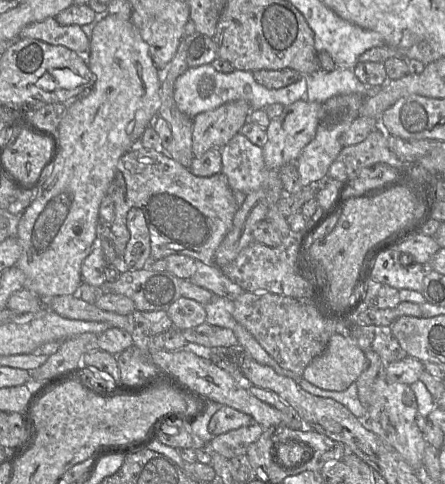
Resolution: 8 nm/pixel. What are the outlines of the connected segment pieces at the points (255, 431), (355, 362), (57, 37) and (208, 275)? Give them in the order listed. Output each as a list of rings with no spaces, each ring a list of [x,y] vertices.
[[[253,422],[248,426],[216,435],[209,444],[213,451],[227,459],[244,456],[250,444],[259,439],[263,430],[261,425]]]
[[[334,333],[325,350],[303,370],[302,378],[329,391],[344,391],[367,367],[365,353],[341,333]]]
[[[47,18],[41,22],[27,25],[20,38],[34,38],[52,45],[61,45],[79,55],[87,55],[90,38],[79,25],[61,25],[56,18]]]
[[[198,260],[194,263],[194,273],[189,280],[193,284],[211,291],[214,295],[231,301],[234,301],[244,292],[220,268],[215,265],[206,265]]]

